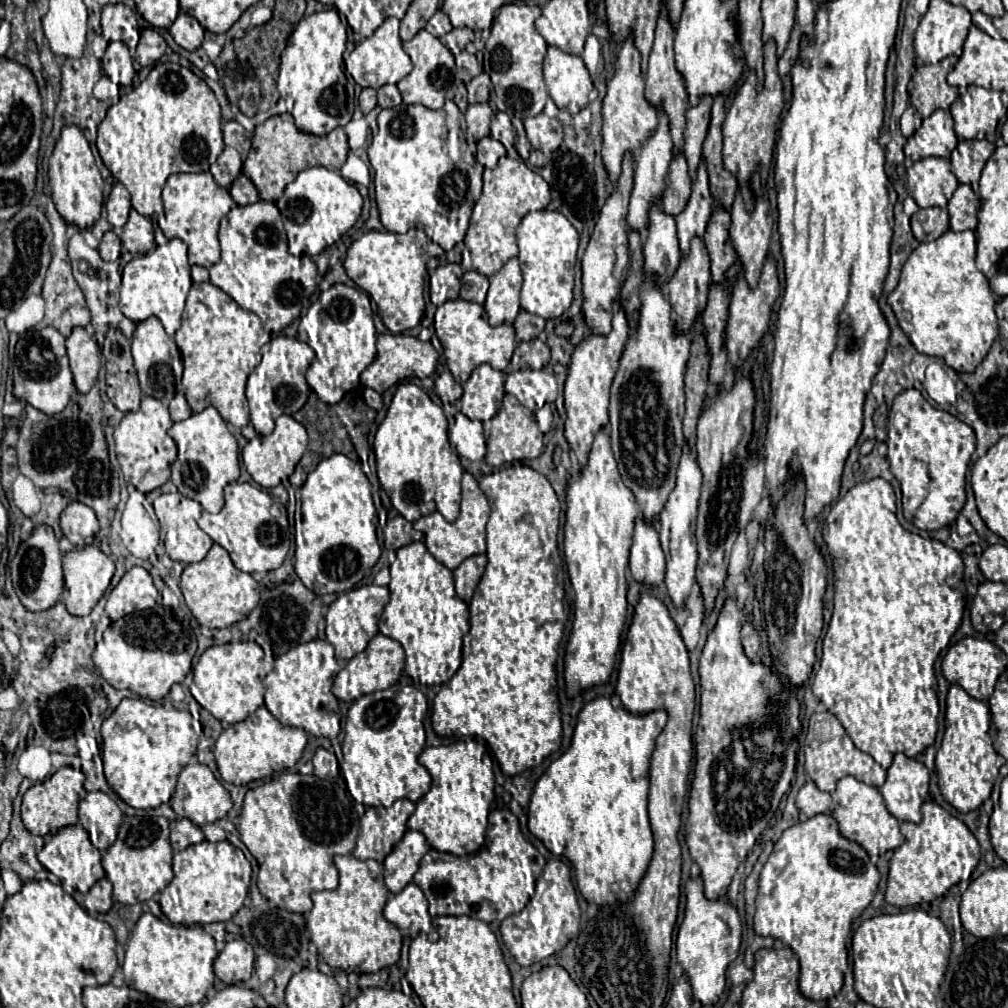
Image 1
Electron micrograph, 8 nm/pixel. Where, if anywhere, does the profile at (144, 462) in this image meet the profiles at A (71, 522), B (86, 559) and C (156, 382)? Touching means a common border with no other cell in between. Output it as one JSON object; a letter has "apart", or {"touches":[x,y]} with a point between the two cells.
{"A":"apart","B":"apart","C":{"touches":[156,398]}}

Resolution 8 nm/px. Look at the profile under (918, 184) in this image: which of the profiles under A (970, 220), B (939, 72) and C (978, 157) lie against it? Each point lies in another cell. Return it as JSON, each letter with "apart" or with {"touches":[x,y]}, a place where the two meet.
{"A":{"touches":[951,196]},"B":"apart","C":{"touches":[952,171]}}

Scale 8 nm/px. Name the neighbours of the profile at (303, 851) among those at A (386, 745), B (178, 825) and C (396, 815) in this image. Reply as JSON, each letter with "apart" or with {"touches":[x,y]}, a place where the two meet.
{"A":{"touches":[347,789]},"B":"apart","C":{"touches":[357,835]}}

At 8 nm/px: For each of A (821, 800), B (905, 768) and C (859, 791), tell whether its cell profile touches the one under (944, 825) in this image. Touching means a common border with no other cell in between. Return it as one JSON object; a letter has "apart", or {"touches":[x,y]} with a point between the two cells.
{"A":"apart","B":{"touches":[921,815]},"C":{"touches":[903,837]}}

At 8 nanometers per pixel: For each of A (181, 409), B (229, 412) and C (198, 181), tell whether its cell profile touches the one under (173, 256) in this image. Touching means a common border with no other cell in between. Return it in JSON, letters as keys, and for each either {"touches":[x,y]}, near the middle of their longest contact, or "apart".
{"A":"apart","B":{"touches":[181,317]},"C":{"touches":[186,251]}}

